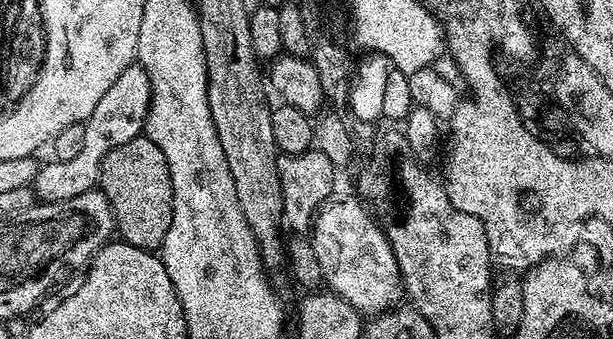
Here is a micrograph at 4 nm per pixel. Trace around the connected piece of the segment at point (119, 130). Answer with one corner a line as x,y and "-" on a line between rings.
138,62
129,65
105,90
101,102
93,106
93,114
85,121
85,138
83,140
81,154
68,160
52,159
51,164
44,163
35,175
33,189
40,201
52,204
53,202
65,202
69,198
77,198
77,194
85,194
92,191
99,183
99,171
101,162
105,162
105,154
117,146
125,146
133,138
137,138
144,131
147,122
147,111
151,105
151,83
147,72

